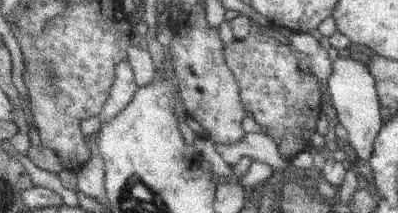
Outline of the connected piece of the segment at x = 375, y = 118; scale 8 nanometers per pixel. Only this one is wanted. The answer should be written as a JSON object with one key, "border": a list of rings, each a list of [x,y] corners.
{"border":[[[360,56],[338,58],[332,64],[332,71],[328,77],[328,90],[332,97],[333,107],[342,127],[348,132],[347,141],[354,148],[360,160],[367,160],[372,156],[374,140],[382,128],[382,115],[380,102],[375,87],[374,76],[370,74],[368,66]]]}

